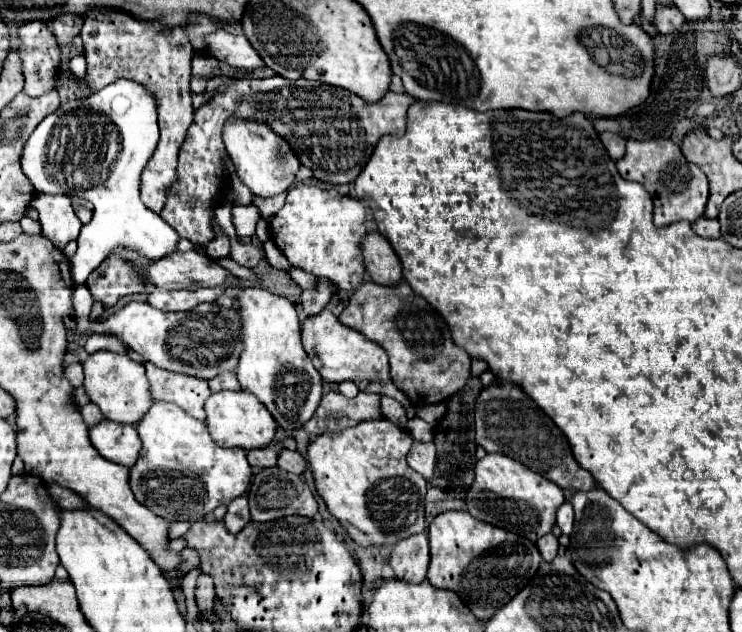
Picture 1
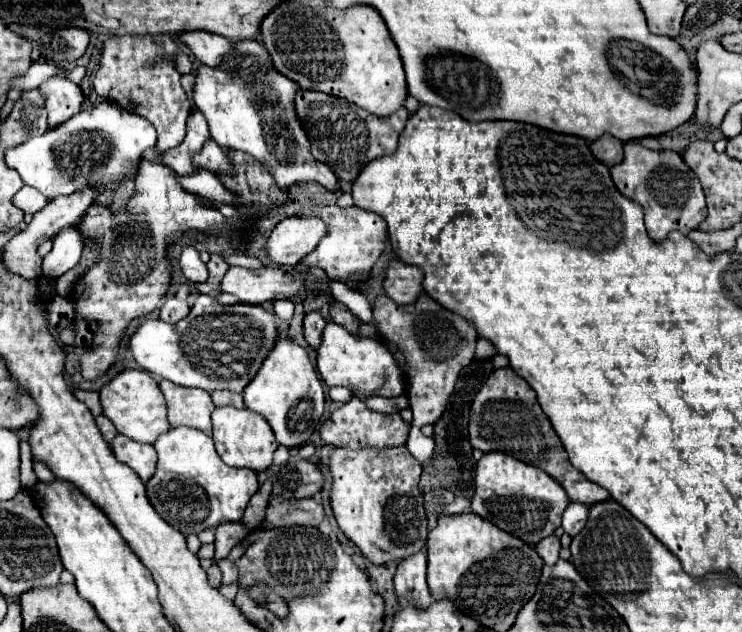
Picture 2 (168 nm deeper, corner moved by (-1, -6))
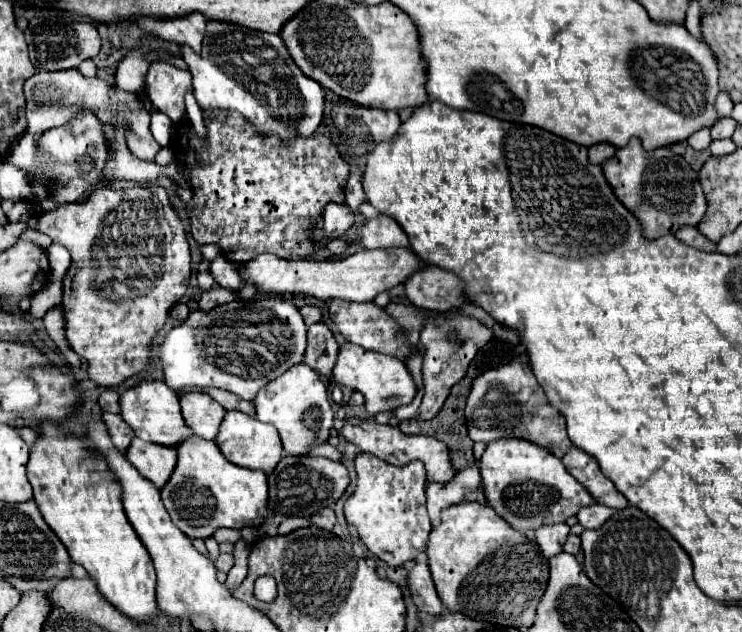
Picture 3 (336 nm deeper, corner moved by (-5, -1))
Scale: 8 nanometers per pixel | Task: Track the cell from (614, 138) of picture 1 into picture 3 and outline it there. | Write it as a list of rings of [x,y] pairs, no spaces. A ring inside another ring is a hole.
[[[598,143],[598,145],[592,145],[592,147],[588,149],[592,163],[604,163],[606,159],[614,157],[616,151],[618,151],[618,149],[616,149],[612,143]]]

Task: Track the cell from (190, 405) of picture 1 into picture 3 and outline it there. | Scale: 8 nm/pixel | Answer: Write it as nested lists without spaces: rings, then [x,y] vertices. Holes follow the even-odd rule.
[[[190,391],[180,395],[182,417],[194,435],[204,439],[214,439],[218,433],[218,425],[224,417],[224,407],[216,403],[208,393]]]

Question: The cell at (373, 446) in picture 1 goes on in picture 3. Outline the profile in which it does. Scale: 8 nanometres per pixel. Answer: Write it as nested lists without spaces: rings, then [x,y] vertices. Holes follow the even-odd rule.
[[[358,453],[354,459],[354,467],[356,467],[356,489],[354,493],[346,499],[344,503],[344,515],[346,521],[350,525],[356,527],[362,543],[382,561],[386,561],[392,567],[400,567],[406,561],[414,561],[428,543],[428,535],[432,531],[428,513],[426,513],[426,495],[424,495],[424,485],[426,485],[426,469],[422,461],[410,461],[402,467],[384,463],[382,459],[378,459],[376,455],[370,453]]]

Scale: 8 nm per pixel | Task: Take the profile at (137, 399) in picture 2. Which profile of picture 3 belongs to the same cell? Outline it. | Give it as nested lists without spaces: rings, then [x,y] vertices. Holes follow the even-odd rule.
[[[142,379],[140,385],[126,389],[120,395],[120,415],[132,427],[136,437],[150,443],[174,447],[176,443],[180,443],[180,439],[186,439],[188,435],[192,435],[192,431],[188,431],[182,419],[176,391],[158,379]]]

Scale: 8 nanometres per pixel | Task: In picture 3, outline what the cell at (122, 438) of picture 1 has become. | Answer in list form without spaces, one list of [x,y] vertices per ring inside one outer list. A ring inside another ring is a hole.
[[[138,437],[132,439],[130,447],[126,449],[126,457],[158,489],[164,487],[164,483],[168,481],[168,475],[172,473],[172,467],[176,465],[176,449],[174,447],[148,443]]]

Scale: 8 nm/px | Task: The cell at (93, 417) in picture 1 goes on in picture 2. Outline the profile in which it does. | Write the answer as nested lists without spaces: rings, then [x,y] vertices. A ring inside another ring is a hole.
[[[104,414],[96,418],[96,424],[98,424],[98,428],[100,428],[100,432],[102,432],[102,436],[104,436],[104,440],[106,440],[106,442],[112,442],[112,440],[114,440],[114,436],[118,434],[118,432],[116,432],[116,428],[114,428],[114,424],[112,424]]]

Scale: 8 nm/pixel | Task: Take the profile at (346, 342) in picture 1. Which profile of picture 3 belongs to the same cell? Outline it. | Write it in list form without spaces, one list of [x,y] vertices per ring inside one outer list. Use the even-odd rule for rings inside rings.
[[[344,341],[340,345],[336,365],[332,369],[332,377],[334,377],[336,385],[362,393],[366,397],[366,405],[370,407],[370,411],[368,411],[370,415],[376,415],[378,411],[386,411],[386,409],[396,409],[400,405],[408,405],[416,395],[416,385],[406,369],[406,365],[400,359],[396,359],[392,355],[382,355],[376,351],[362,349],[360,345],[354,345],[350,341]]]

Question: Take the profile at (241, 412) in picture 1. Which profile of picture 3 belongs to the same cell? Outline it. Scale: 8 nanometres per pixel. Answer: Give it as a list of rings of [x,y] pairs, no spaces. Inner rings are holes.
[[[226,411],[222,423],[220,423],[220,433],[216,437],[216,443],[224,457],[228,457],[230,463],[246,467],[246,469],[260,469],[264,473],[272,473],[276,463],[282,459],[282,443],[278,437],[276,427],[272,423],[262,423],[252,415],[246,415],[242,411]]]

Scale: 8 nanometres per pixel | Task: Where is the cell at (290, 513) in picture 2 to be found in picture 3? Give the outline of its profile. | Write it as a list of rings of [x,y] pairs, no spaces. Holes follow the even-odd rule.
[[[330,507],[320,509],[320,511],[314,513],[310,519],[312,519],[312,523],[314,523],[316,527],[326,529],[326,531],[332,531],[332,527],[334,527],[334,523],[336,523],[336,515],[334,515],[334,511],[332,511]]]

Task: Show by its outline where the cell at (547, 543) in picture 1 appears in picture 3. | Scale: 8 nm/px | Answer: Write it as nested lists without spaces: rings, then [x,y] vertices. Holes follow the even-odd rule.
[[[558,523],[558,525],[552,525],[552,527],[540,527],[534,537],[536,537],[536,543],[540,545],[544,557],[554,557],[558,555],[558,547],[564,545],[564,537],[568,537],[570,533],[570,527],[566,523]]]

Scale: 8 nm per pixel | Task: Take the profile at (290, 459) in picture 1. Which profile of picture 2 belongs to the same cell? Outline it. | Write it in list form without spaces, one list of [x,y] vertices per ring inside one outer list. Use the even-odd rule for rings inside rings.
[[[298,460],[296,470],[300,474],[298,492],[290,492],[294,498],[312,498],[324,486],[324,474],[312,460]]]

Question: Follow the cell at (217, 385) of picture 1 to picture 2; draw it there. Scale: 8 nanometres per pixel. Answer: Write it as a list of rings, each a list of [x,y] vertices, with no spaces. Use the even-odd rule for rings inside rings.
[[[216,390],[212,392],[212,400],[216,406],[234,406],[234,408],[244,408],[242,394],[228,392],[228,390]]]

